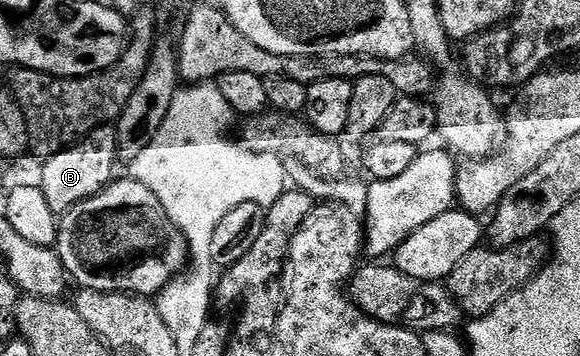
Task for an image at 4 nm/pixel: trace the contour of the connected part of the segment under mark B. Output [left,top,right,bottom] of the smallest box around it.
[37,125,119,217]

